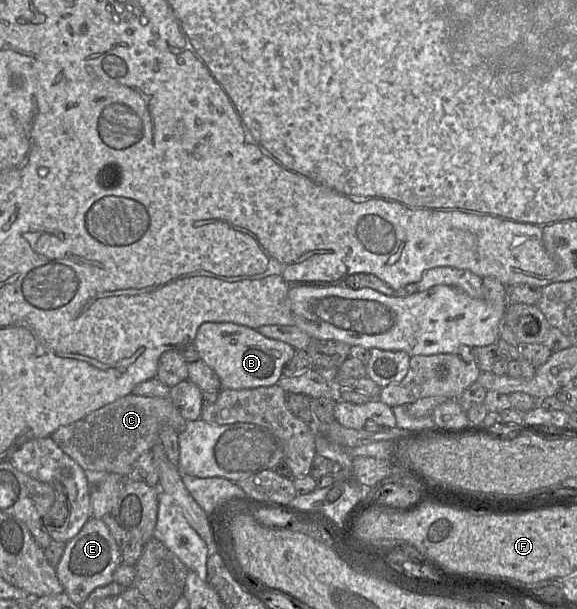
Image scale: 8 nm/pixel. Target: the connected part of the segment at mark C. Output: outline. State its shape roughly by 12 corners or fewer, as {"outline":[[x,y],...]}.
{"outline":[[130,393],[50,437],[84,470],[124,477],[187,421]]}

